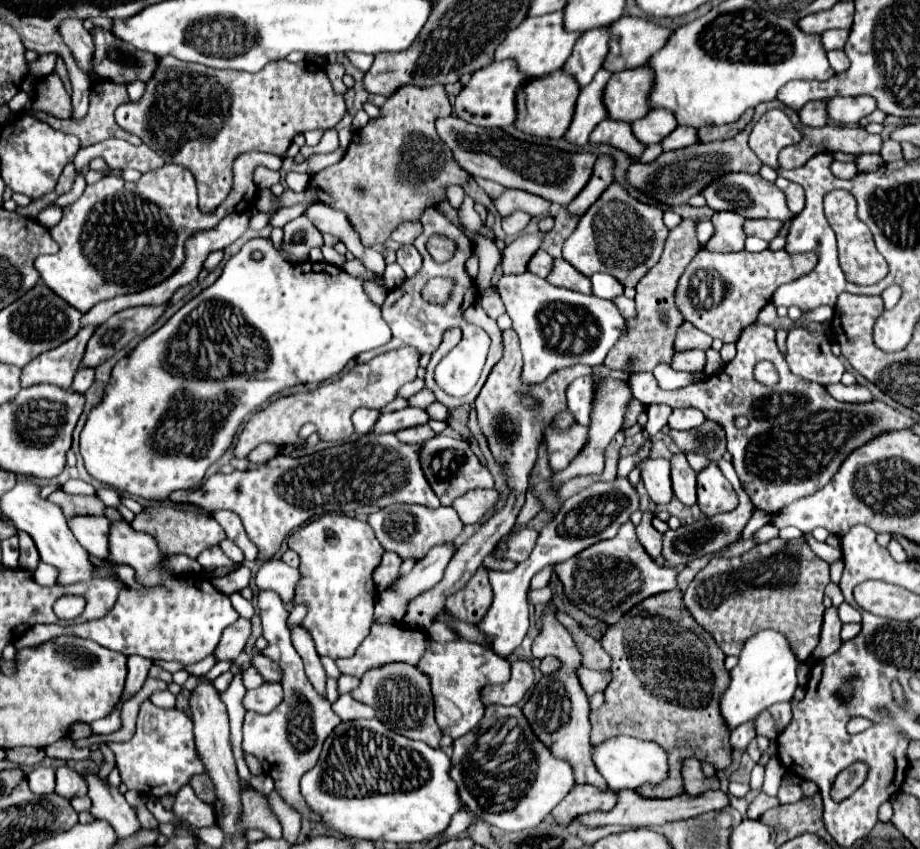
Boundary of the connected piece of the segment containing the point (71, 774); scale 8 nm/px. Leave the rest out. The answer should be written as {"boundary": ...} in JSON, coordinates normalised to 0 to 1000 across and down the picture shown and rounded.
{"boundary":[[[65,902],[61,907],[61,933],[76,942],[78,938],[91,938],[96,933],[96,926],[87,909],[74,902]]]}

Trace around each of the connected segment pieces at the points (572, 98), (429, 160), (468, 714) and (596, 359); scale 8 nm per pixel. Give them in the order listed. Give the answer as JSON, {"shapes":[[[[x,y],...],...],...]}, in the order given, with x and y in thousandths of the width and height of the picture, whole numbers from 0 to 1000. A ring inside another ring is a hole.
{"shapes":[[[[600,85],[591,92],[578,92],[576,99],[570,99],[563,108],[563,141],[561,151],[578,158],[578,160],[593,160],[593,163],[611,163],[613,155],[617,153],[624,127],[626,127],[626,115],[628,115],[630,101],[624,90],[611,85]]],[[[439,101],[428,113],[424,113],[417,125],[413,125],[413,132],[415,132],[413,139],[402,141],[400,148],[385,155],[385,163],[383,163],[374,186],[367,193],[352,198],[343,207],[339,207],[339,212],[330,226],[322,229],[317,224],[309,224],[309,229],[304,233],[298,233],[298,229],[293,224],[280,224],[278,245],[283,250],[293,250],[296,236],[302,236],[307,243],[320,243],[326,238],[346,236],[361,245],[374,247],[378,252],[378,259],[383,259],[383,266],[391,273],[396,290],[404,290],[411,285],[420,285],[422,278],[426,276],[426,271],[435,261],[441,261],[441,259],[452,261],[465,240],[483,238],[485,219],[504,217],[509,212],[509,203],[504,203],[496,193],[491,179],[487,179],[487,172],[478,165],[478,160],[474,160],[474,151],[472,151],[474,139],[489,137],[489,132],[491,132],[483,101],[467,101],[467,104]],[[387,219],[396,219],[396,226],[393,229],[387,226]]],[[[496,751],[491,756],[465,756],[465,763],[459,777],[452,782],[457,792],[467,799],[474,853],[480,865],[489,869],[500,869],[509,865],[526,843],[526,832],[522,827],[522,810],[526,806],[550,803],[555,793],[555,784],[550,776],[539,773],[535,766],[513,759],[504,751]]],[[[574,318],[563,325],[546,325],[539,342],[559,379],[557,386],[565,396],[565,410],[570,417],[565,448],[572,455],[587,452],[600,438],[615,431],[654,429],[672,396],[678,393],[678,375],[674,367],[670,367],[670,360],[663,353],[604,339],[596,330],[580,325]]]]}

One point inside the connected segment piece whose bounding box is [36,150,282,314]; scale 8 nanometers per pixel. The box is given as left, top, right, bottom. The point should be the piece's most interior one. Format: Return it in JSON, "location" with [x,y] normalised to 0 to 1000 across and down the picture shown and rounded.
{"location":[129,279]}

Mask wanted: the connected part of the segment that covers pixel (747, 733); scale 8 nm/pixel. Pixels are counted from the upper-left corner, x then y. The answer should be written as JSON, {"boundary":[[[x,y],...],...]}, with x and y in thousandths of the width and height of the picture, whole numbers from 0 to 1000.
{"boundary":[[[811,850],[811,853],[804,853],[802,857],[796,860],[796,869],[793,869],[793,874],[796,874],[798,881],[807,881],[807,883],[811,883],[813,874],[815,874],[820,867],[822,867],[820,850]]]}

